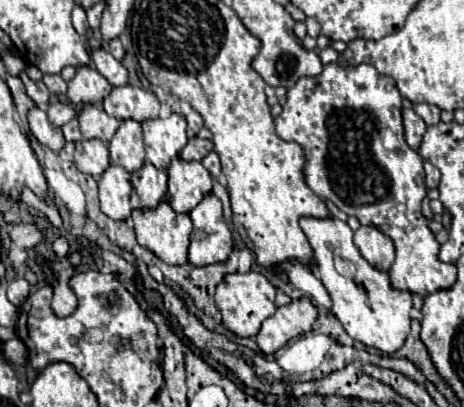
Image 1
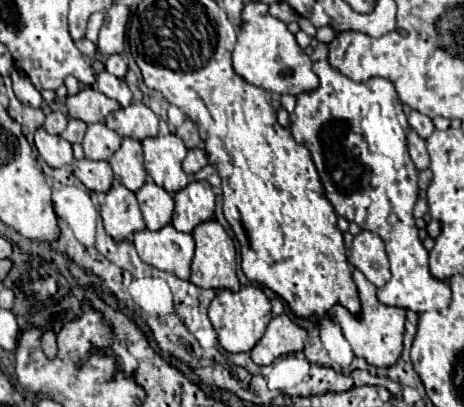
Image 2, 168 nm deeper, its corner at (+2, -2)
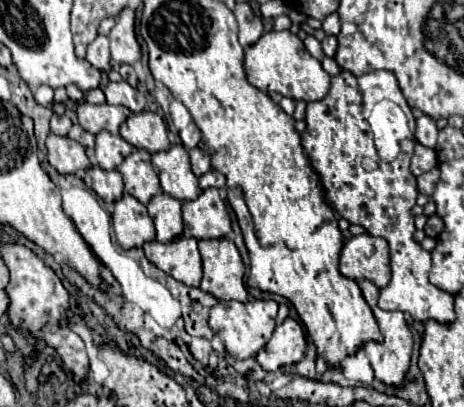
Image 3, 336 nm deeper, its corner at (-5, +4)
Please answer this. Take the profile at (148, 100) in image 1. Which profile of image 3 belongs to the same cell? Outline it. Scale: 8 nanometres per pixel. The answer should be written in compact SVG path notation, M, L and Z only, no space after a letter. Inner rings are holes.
M148 110L140 114L130 114L124 120L124 126L120 126L120 136L128 140L132 146L144 148L148 152L170 148L166 122L162 120L162 116Z

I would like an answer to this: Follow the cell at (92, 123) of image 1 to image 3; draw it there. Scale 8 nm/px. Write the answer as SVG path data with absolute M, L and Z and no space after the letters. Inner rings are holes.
M100 130L100 134L96 134L94 148L96 148L96 160L104 170L118 168L120 162L134 150L134 146L124 142L120 134L112 134L108 130Z

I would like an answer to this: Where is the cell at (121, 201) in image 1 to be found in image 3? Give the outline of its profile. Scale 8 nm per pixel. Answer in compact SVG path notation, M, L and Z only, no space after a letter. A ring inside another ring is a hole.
M124 192L122 198L114 202L112 226L116 240L124 250L142 246L146 240L156 238L156 228L146 206L132 198L128 192Z

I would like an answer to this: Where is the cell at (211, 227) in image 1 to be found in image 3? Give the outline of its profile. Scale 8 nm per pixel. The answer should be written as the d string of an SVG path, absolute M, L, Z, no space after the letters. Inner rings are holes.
M214 238L198 242L204 276L200 288L214 294L218 300L246 302L248 292L244 288L244 262L230 238Z

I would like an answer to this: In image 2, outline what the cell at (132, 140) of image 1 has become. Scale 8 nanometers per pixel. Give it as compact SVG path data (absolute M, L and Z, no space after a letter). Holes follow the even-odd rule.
M123 138L121 148L111 156L109 164L113 168L115 178L131 192L137 192L147 180L143 168L143 150L141 150L141 142L137 140Z

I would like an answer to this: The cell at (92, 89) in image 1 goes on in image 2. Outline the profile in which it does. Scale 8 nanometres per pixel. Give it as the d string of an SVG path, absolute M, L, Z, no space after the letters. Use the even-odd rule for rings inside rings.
M85 86L77 96L67 96L69 118L83 120L85 124L105 122L105 118L119 108L121 106L115 100L101 96L101 92L97 92L93 86Z

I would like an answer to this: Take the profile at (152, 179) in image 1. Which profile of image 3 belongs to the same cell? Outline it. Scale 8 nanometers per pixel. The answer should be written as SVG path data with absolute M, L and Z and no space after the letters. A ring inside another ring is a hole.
M164 192L152 196L152 200L148 202L148 214L152 216L156 226L156 240L168 242L182 234L180 206L180 200L168 198L168 194Z

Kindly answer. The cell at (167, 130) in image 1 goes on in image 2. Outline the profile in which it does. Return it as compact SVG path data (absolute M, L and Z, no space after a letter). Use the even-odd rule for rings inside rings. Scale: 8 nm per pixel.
M167 134L143 140L143 152L145 170L157 186L167 190L169 194L175 194L189 184L189 178L181 168L181 162L187 154L181 138L177 138L175 134Z

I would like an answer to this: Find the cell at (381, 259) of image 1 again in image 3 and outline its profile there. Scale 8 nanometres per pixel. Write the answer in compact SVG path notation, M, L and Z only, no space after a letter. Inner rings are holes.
M368 232L354 236L342 248L340 272L348 278L368 278L378 288L390 282L390 250L384 238L370 236Z

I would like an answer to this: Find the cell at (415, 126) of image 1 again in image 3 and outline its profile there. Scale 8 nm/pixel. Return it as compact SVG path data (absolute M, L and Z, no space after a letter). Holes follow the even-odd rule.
M416 142L416 150L414 150L414 158L412 158L412 164L410 164L410 170L414 176L420 176L432 168L436 168L438 162L436 162L436 152L432 148L426 148L426 146L420 146L420 142Z

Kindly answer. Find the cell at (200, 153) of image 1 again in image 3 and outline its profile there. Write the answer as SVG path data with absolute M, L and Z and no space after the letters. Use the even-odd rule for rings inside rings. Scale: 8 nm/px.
M192 148L190 150L190 164L192 164L192 172L196 176L202 176L204 172L208 172L210 170L210 154L208 154L208 150Z

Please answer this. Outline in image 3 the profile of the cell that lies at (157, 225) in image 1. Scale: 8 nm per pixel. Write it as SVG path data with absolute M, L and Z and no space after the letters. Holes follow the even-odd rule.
M178 236L176 240L166 244L152 240L146 242L142 248L146 258L166 274L174 276L186 286L200 286L202 260L200 260L196 238Z

